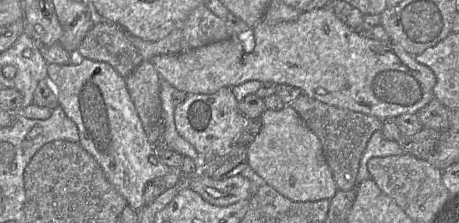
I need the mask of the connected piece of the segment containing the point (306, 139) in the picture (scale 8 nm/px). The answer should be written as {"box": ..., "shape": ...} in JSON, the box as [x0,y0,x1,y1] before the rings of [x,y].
{"box":[247,106,338,202],"shape":[[[285,106],[279,111],[266,109],[262,128],[247,147],[248,165],[269,186],[295,202],[331,200],[338,188],[325,159],[319,138],[308,128],[299,114]]]}

